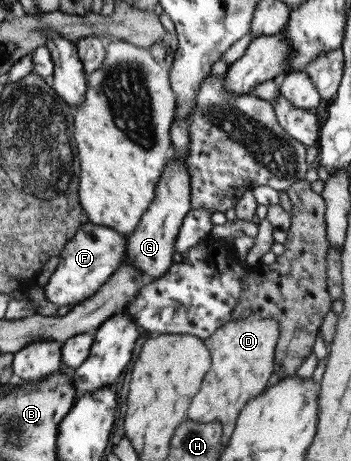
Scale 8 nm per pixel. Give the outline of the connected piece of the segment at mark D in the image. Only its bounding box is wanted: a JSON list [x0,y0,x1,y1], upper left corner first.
[188,316,279,445]

